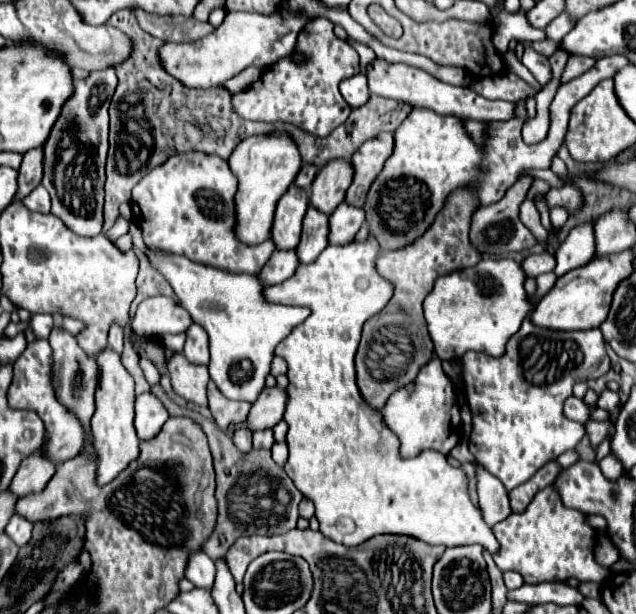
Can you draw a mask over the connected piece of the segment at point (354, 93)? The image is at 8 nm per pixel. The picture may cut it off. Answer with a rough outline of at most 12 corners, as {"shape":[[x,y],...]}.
{"shape":[[366,75],[339,84],[344,101],[354,109],[370,99]]}

